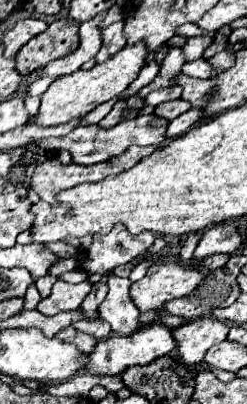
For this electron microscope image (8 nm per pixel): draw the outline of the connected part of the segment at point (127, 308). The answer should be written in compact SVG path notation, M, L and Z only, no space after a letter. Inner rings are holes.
M110 275L108 279L108 295L100 305L100 319L108 321L112 331L120 336L132 335L140 326L138 307L132 305L130 299L130 281ZM126 281L126 287L124 287Z

